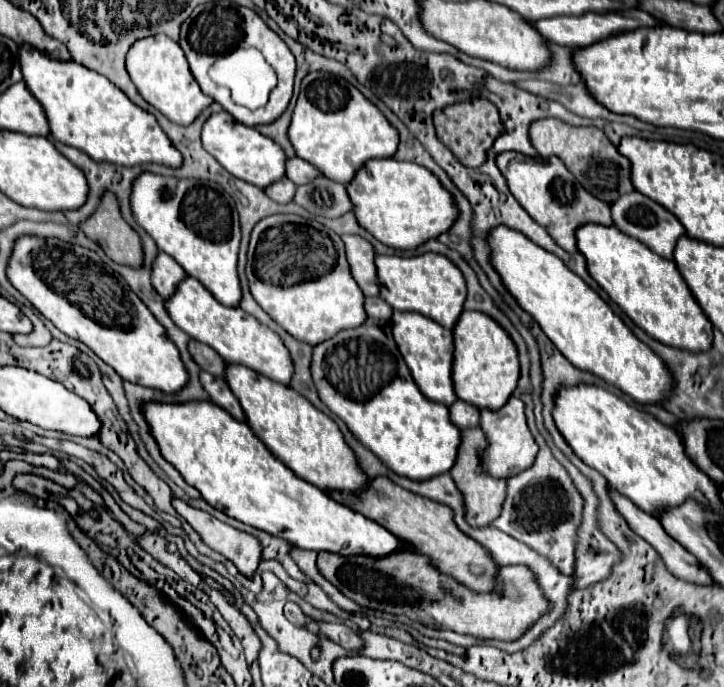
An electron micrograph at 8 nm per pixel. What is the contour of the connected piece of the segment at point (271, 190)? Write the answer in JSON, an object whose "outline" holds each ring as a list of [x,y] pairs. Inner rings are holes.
{"outline":[[[281,178],[279,182],[273,182],[271,186],[265,188],[267,196],[279,204],[289,204],[295,196],[295,190],[297,190],[297,186],[289,178]]]}

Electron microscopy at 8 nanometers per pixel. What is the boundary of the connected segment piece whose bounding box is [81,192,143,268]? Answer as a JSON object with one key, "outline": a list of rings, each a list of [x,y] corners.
{"outline":[[[107,192],[101,198],[95,214],[81,224],[81,230],[97,242],[105,254],[117,264],[139,268],[143,266],[143,244],[139,234],[123,220],[115,194]]]}

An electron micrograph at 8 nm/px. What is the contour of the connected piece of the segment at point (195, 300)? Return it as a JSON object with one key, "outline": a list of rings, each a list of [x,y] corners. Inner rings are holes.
{"outline":[[[191,276],[185,278],[177,286],[175,294],[165,300],[165,308],[181,330],[185,330],[193,340],[211,346],[225,362],[247,366],[275,382],[289,386],[293,378],[293,360],[279,334],[273,334],[271,328],[263,326],[257,318],[243,312],[241,308],[227,308],[219,304],[199,280]]]}

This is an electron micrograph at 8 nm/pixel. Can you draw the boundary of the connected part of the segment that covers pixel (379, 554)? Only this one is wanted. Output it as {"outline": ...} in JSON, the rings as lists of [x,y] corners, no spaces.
{"outline":[[[147,402],[143,406],[143,412],[165,460],[171,462],[181,472],[181,476],[189,486],[201,492],[207,504],[225,512],[227,516],[241,520],[249,526],[255,526],[259,530],[265,530],[271,536],[283,538],[301,550],[317,548],[315,552],[333,552],[339,556],[367,554],[369,558],[385,558],[387,554],[395,554],[401,550],[405,552],[411,548],[405,540],[397,538],[381,524],[365,518],[359,512],[353,512],[345,504],[335,502],[327,492],[295,476],[295,472],[291,472],[281,460],[277,460],[267,450],[267,446],[253,434],[253,430],[245,422],[235,420],[221,406],[213,402],[185,402],[185,404]]]}

